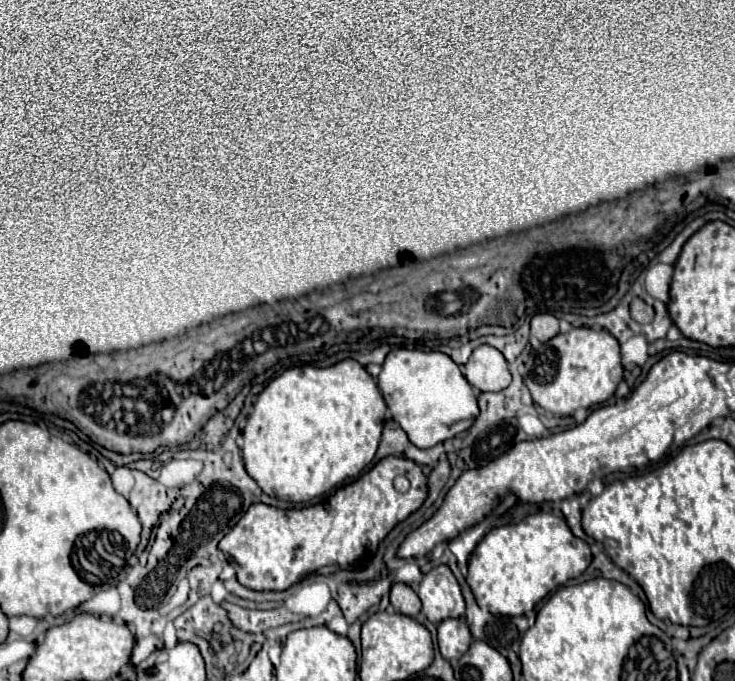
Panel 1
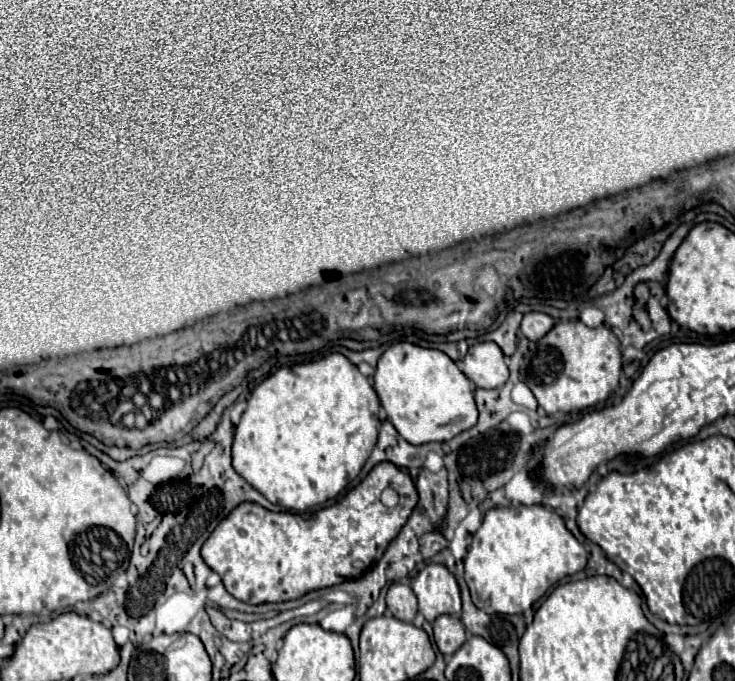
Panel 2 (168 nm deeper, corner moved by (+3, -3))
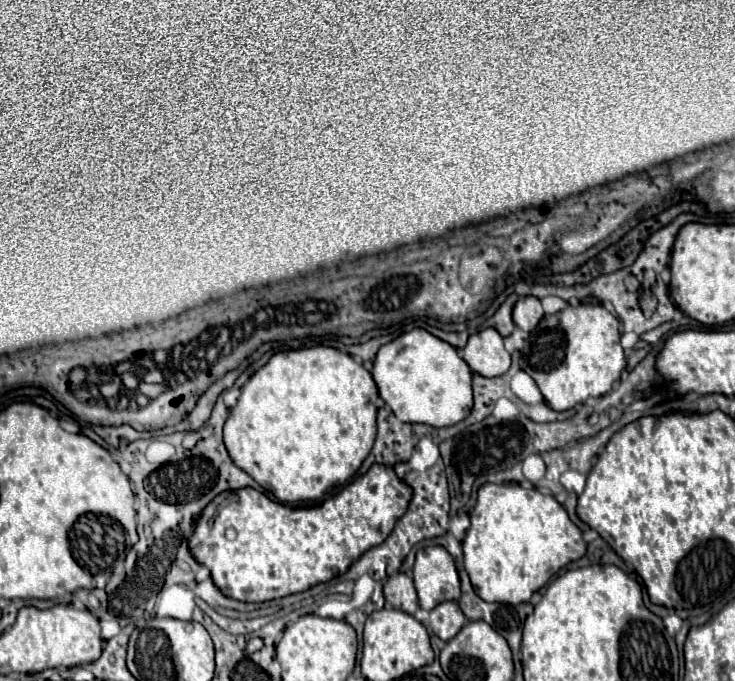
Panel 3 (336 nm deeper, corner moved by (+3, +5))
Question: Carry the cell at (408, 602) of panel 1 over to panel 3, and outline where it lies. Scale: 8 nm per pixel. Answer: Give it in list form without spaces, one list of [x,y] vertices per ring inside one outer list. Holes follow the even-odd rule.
[[[396,573],[386,581],[384,597],[394,609],[400,609],[404,613],[414,615],[414,611],[418,609],[416,589],[414,589],[412,579],[406,573]]]

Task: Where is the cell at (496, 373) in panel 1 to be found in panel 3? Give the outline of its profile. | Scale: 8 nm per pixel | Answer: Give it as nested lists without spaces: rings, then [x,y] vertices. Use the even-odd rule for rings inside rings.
[[[496,329],[470,335],[468,345],[462,349],[462,359],[482,377],[498,377],[510,369],[510,353]]]

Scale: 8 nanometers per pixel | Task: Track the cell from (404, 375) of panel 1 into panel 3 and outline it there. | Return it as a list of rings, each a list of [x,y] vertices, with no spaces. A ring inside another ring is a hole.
[[[412,329],[408,333],[402,333],[394,341],[382,345],[376,359],[374,359],[372,377],[378,385],[380,397],[386,401],[386,405],[392,409],[392,413],[404,423],[424,423],[430,427],[450,427],[450,425],[464,421],[474,405],[470,367],[466,365],[464,359],[458,357],[458,351],[452,345],[430,335],[424,329]]]

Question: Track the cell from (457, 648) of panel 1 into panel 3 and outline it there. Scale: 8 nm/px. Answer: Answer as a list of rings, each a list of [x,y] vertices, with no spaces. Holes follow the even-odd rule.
[[[446,601],[430,611],[430,629],[442,639],[450,641],[466,623],[464,613],[456,601]]]

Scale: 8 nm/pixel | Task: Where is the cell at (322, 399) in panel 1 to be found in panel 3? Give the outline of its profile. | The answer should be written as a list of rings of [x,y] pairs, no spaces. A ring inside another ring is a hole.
[[[322,345],[310,347],[310,349],[298,349],[298,351],[282,351],[282,353],[276,353],[264,367],[260,367],[250,377],[250,381],[242,387],[240,399],[238,399],[236,407],[230,409],[230,415],[224,425],[224,443],[226,443],[226,449],[232,457],[232,461],[242,471],[246,471],[258,485],[262,485],[266,491],[270,491],[278,501],[294,503],[294,501],[304,501],[304,499],[320,499],[334,485],[350,481],[350,477],[358,471],[358,467],[368,457],[368,453],[374,445],[374,439],[376,439],[376,411],[378,411],[376,399],[378,399],[378,389],[376,389],[372,375],[360,363],[356,363],[348,353],[342,353],[334,347],[322,347]]]

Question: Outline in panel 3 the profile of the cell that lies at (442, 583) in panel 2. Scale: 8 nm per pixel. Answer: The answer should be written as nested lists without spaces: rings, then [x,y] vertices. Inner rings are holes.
[[[426,547],[416,553],[414,585],[422,609],[460,599],[460,579],[454,559],[444,547]]]

